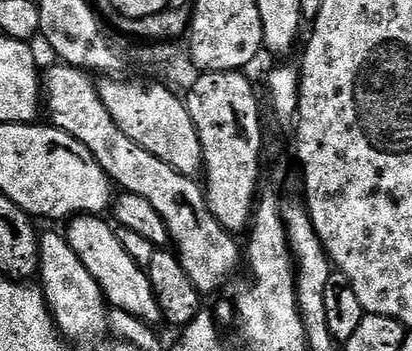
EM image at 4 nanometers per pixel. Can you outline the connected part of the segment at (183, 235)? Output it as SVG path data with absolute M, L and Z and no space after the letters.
M56 65L43 74L43 110L46 115L49 113L48 125L75 136L75 140L95 156L110 182L124 193L143 196L143 200L151 203L151 208L163 216L169 241L200 294L209 296L223 289L225 281L236 272L237 265L242 265L243 250L233 239L236 237L215 220L202 183L183 176L183 172L175 172L171 164L163 164L163 160L159 160L159 156L151 156L147 148L139 148L139 144L135 144L135 140L131 140L115 120L111 120L111 112L107 112L97 91L97 82L89 79L92 77L86 71L76 66Z

